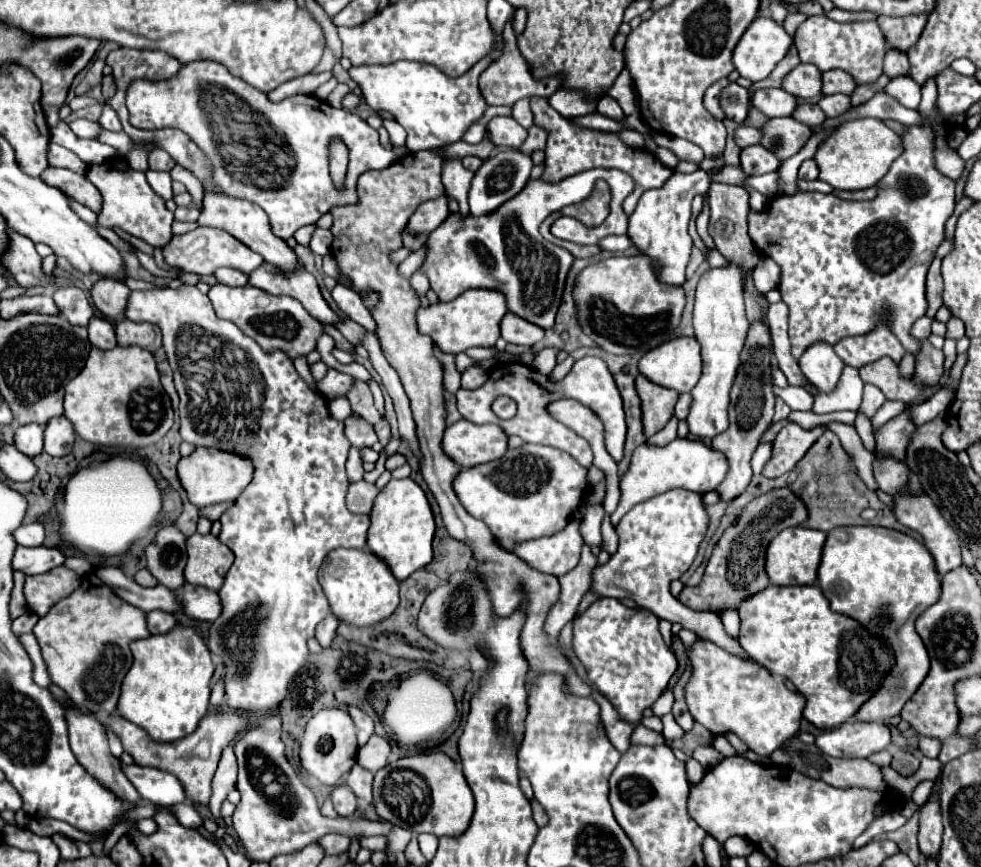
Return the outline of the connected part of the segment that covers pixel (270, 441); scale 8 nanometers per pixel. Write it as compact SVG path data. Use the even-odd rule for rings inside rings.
M183 285L179 289L133 291L125 317L131 321L149 321L163 333L163 347L181 397L179 433L183 441L253 459L253 481L219 519L223 525L219 539L235 553L235 563L219 589L223 611L209 629L207 645L213 653L223 655L227 705L235 711L273 711L287 697L291 679L307 663L307 639L315 635L315 625L331 613L317 581L325 555L335 547L367 547L369 517L355 515L345 507L349 489L345 461L351 443L343 433L343 423L329 415L327 399L299 377L293 361L281 351L263 351L251 337L243 335L237 325L219 319L209 297L197 287ZM247 399L263 399L261 409L247 413Z

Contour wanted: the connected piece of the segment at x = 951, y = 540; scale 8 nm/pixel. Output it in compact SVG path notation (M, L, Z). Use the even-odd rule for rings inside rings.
M873 451L875 455L875 461L873 461L873 475L875 475L875 481L879 485L881 491L889 493L891 499L893 499L893 515L897 517L897 521L913 531L917 531L925 545L929 547L931 555L935 557L935 565L937 565L937 571L939 575L943 577L947 571L955 569L961 565L961 543L959 543L959 537L955 535L955 531L951 529L951 525L943 519L939 507L933 503L933 499L927 495L927 493L913 493L909 489L909 469L905 465L905 461L899 461L895 457L889 457L889 455L879 455L877 451ZM901 463L905 465L905 471L901 471ZM891 471L901 471L901 473L891 473Z

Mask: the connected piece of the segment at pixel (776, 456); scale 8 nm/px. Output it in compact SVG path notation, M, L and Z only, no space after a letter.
M787 421L787 425L775 437L773 455L761 473L765 477L779 477L783 473L789 473L799 463L799 459L807 453L807 449L815 443L817 435L822 435L825 429L827 426L819 425L804 430L795 421Z

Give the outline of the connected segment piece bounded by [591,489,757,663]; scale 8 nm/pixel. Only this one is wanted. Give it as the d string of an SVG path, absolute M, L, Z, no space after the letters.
M673 489L667 491L665 495L657 495L645 503L639 503L617 525L619 549L615 557L609 559L607 565L595 567L591 591L599 593L601 597L633 599L639 607L653 611L659 619L665 619L669 623L679 623L683 629L693 631L699 639L711 641L743 661L757 663L753 657L745 653L745 649L739 645L737 639L725 633L719 615L711 611L697 613L693 609L687 609L669 591L671 581L679 579L693 563L697 547L705 537L705 529L707 529L707 511L703 507L699 493Z

